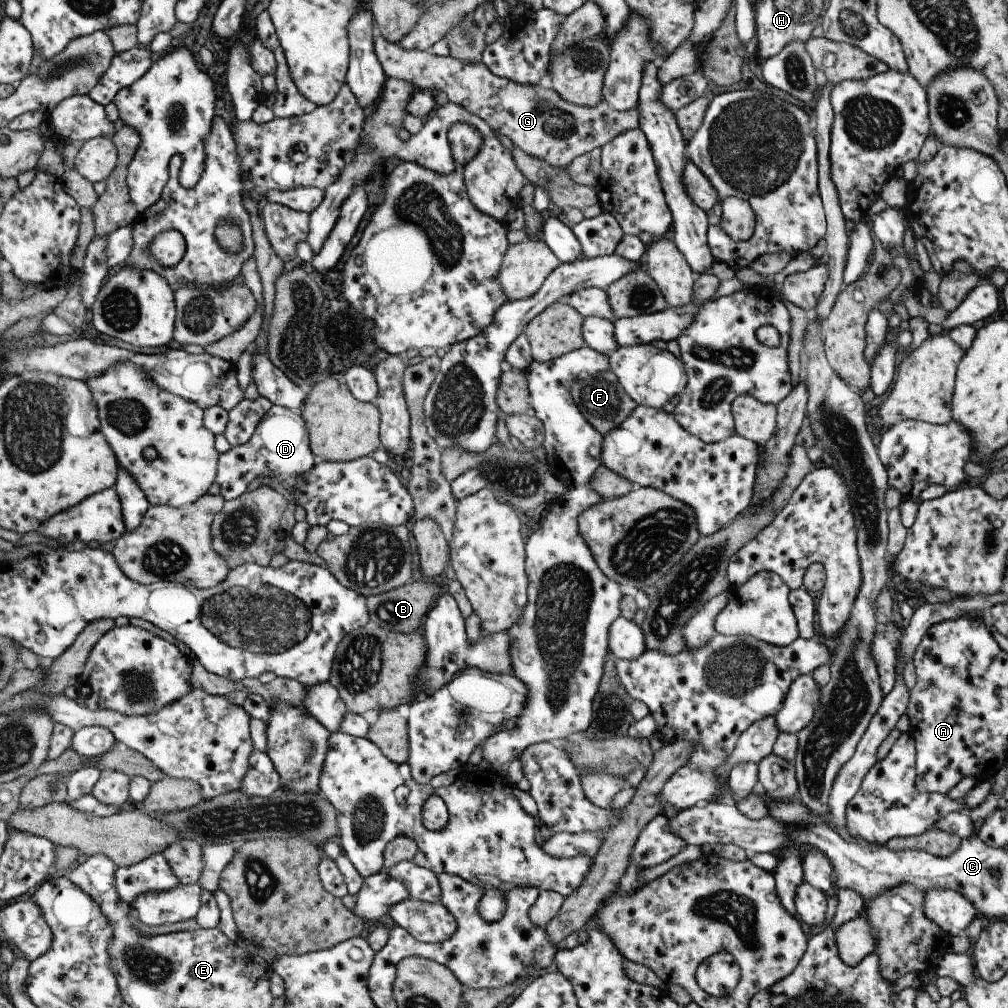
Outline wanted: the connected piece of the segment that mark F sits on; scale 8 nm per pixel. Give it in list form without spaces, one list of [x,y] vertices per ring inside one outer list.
[[[611,370],[576,377],[571,386],[571,397],[582,416],[602,436],[608,434],[610,430],[618,428],[637,407],[637,404],[628,396],[618,377]]]

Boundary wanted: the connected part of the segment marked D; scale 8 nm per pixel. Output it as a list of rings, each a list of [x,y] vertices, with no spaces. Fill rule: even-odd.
[[[272,405],[247,443],[231,446],[219,455],[215,482],[220,486],[221,495],[226,501],[238,498],[247,492],[248,484],[258,476],[270,476],[286,482],[293,492],[293,486],[316,463],[316,456],[309,444],[309,430],[301,413],[288,407]]]

